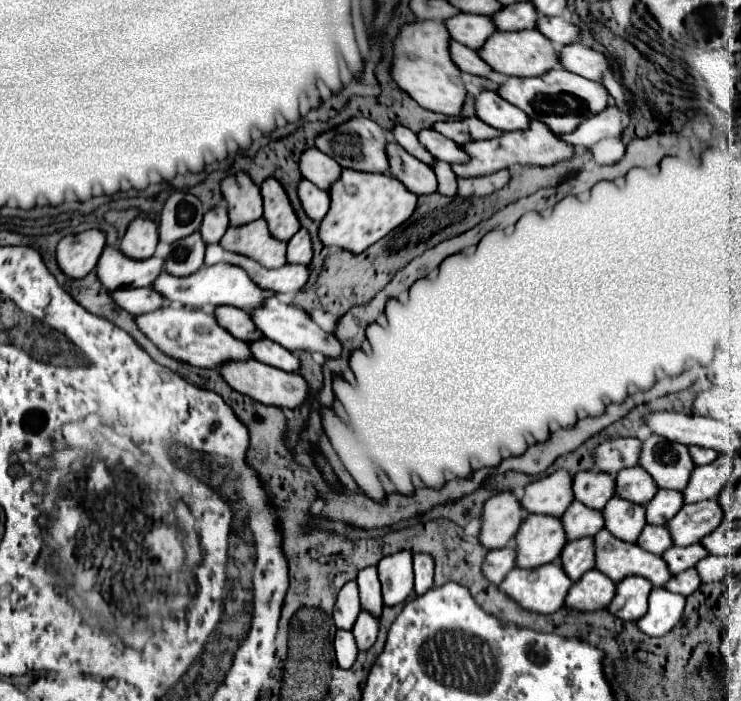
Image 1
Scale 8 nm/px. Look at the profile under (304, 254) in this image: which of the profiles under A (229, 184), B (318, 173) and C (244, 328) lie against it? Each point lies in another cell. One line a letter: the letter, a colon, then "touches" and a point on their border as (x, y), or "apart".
A: apart
B: apart
C: apart

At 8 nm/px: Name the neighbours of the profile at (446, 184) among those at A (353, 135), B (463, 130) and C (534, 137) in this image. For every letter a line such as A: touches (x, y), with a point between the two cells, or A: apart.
A: apart
B: apart
C: touches (453, 171)

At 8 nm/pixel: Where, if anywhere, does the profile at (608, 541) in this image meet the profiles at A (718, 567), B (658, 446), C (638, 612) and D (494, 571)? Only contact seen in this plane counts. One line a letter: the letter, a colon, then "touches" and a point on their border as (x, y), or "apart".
A: apart
B: apart
C: touches (637, 575)
D: apart

